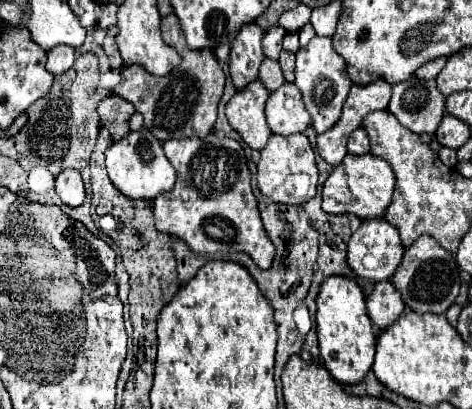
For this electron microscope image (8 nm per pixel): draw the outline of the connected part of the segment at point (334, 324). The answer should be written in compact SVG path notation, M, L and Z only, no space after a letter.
M327 278L317 296L317 336L325 368L341 384L355 384L365 378L373 364L375 336L365 310L365 296L353 278Z

